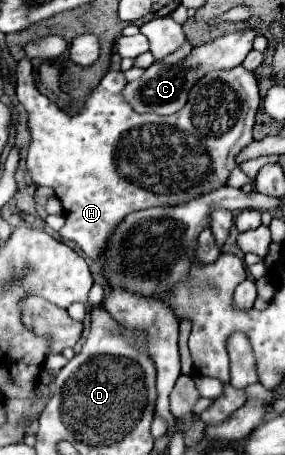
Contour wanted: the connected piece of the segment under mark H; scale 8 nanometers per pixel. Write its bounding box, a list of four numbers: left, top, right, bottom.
[16,60,256,264]

